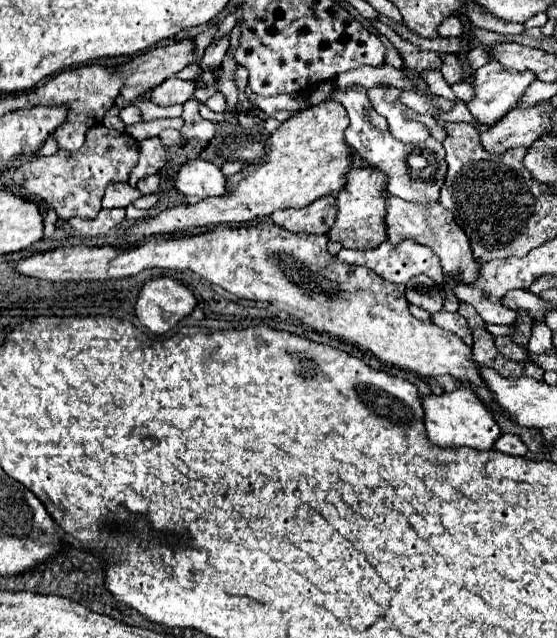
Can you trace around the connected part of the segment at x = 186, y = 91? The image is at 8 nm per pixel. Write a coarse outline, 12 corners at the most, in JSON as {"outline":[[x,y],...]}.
{"outline":[[170,77],[152,89],[150,101],[160,107],[188,101],[194,81]]}

